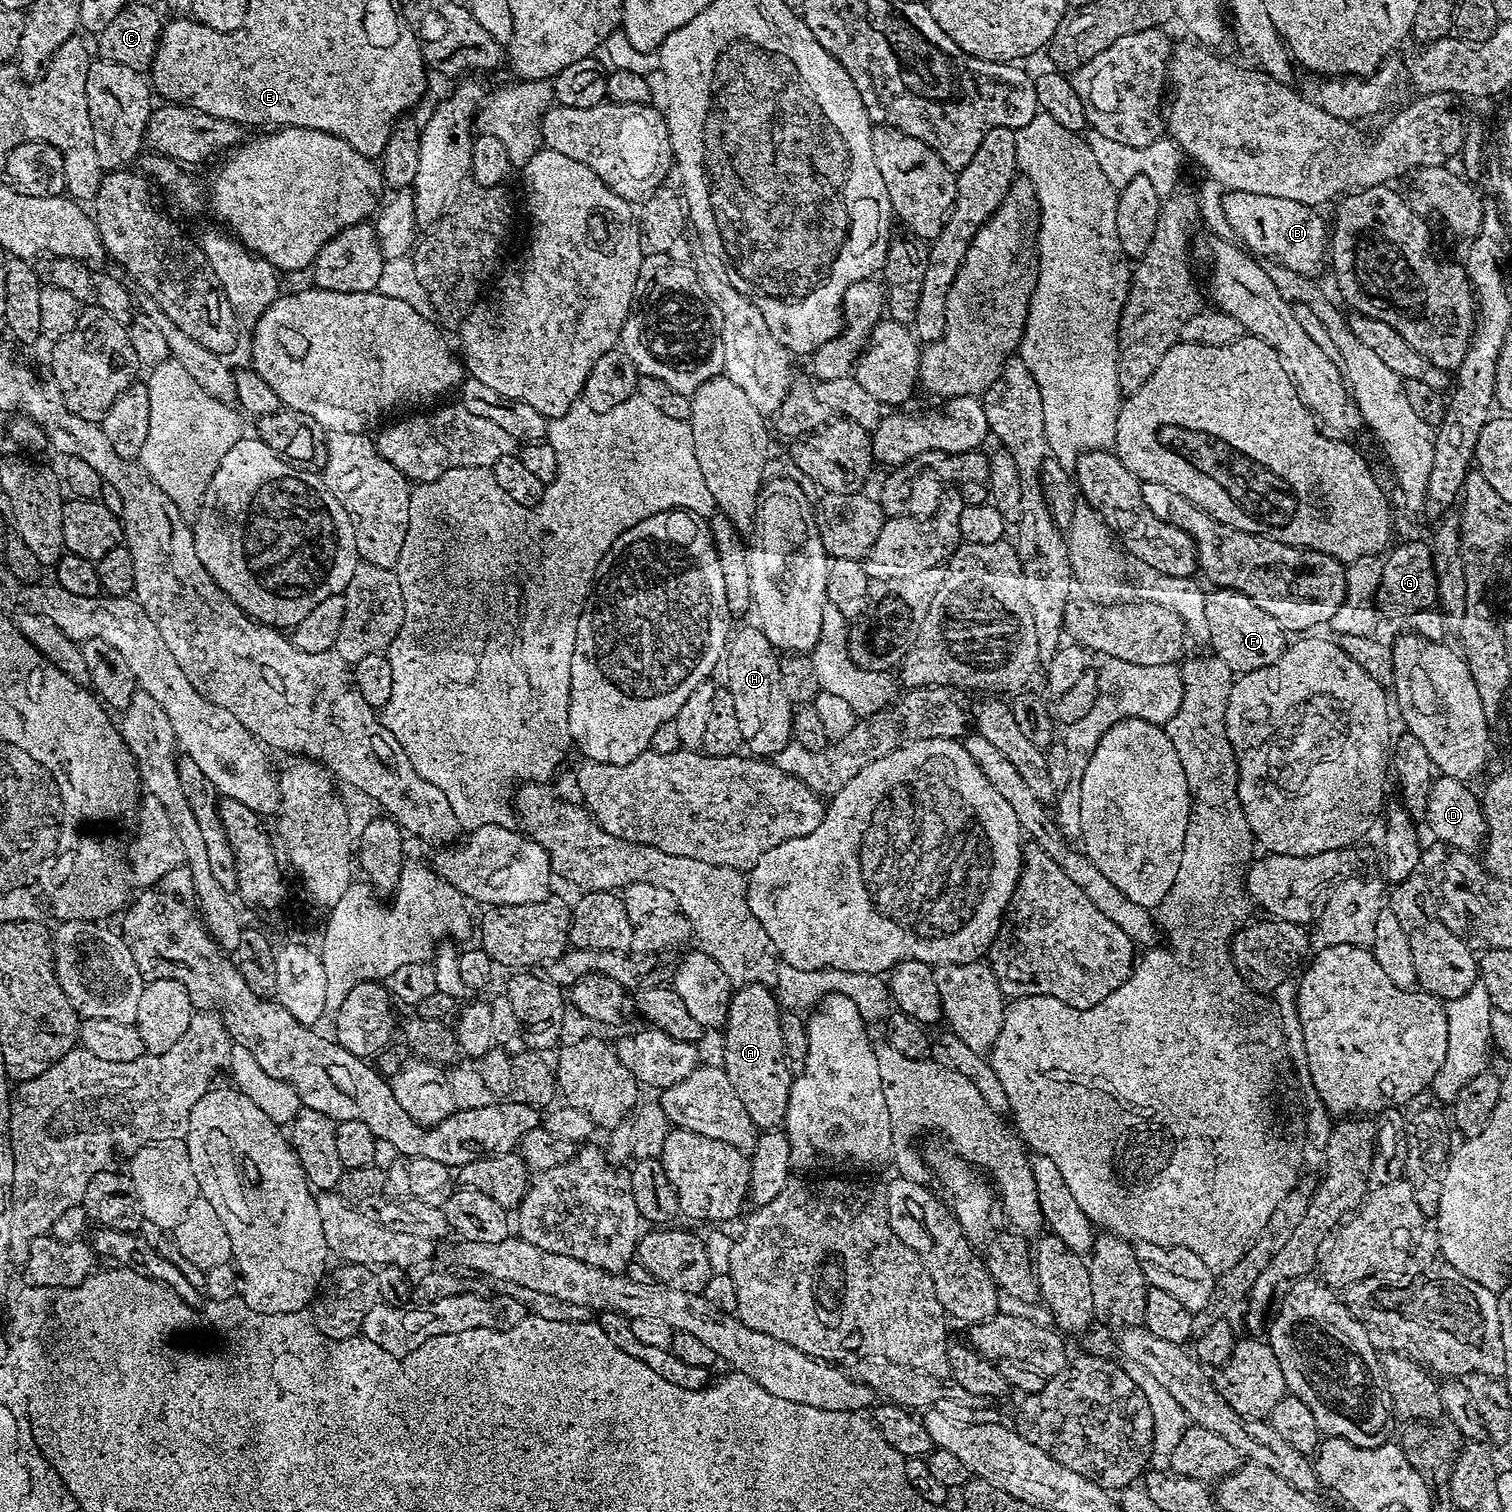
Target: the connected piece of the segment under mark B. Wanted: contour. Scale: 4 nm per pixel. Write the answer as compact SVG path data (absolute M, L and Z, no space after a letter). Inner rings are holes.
M1229 191L1223 201L1225 214L1228 216L1232 233L1238 237L1239 243L1249 253L1257 257L1273 256L1273 261L1279 262L1285 268L1296 271L1300 275L1319 277L1320 267L1325 267L1326 253L1330 248L1330 230L1319 215L1317 209L1308 208L1301 202L1290 202L1290 198L1274 198L1269 195L1250 194L1249 192Z

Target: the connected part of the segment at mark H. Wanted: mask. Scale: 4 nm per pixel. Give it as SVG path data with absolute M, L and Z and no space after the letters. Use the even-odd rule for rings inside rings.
M758 626L735 629L726 645L728 682L741 730L743 747L756 758L775 758L792 737L794 704L784 693L780 675L781 657Z

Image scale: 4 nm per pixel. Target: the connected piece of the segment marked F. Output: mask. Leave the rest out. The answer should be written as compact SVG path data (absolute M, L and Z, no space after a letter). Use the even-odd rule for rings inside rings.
M1222 588L1209 591L1204 597L1208 619L1207 643L1212 643L1215 659L1226 662L1233 674L1262 670L1283 658L1286 651L1286 633L1274 622L1271 614L1254 606L1250 598L1241 592Z

